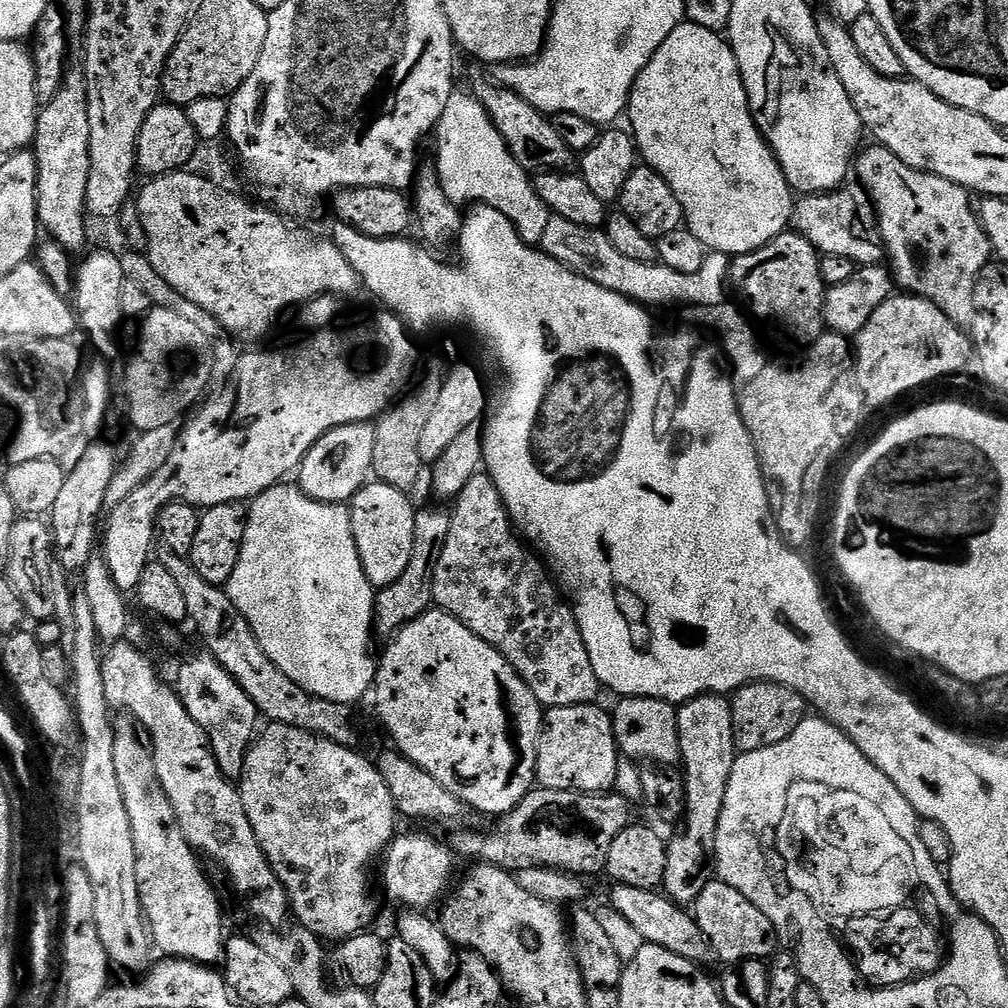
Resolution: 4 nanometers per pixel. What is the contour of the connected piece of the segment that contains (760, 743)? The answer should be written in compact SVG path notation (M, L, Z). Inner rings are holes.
M749 682L743 688L736 689L731 701L734 738L741 753L762 750L782 742L806 718L806 701L784 684Z

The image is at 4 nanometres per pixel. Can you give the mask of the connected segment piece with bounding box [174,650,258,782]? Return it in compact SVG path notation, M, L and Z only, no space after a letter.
M199 651L185 658L180 673L174 679L174 687L190 718L204 727L222 774L227 780L236 782L244 772L248 750L258 732L258 713L254 702L250 702L246 690L238 686L236 679L208 651Z

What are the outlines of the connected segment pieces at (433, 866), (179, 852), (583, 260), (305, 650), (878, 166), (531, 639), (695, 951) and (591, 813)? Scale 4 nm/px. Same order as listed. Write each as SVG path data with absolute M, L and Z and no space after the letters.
M416 832L409 836L397 835L382 856L384 888L389 898L404 904L400 906L408 910L428 910L436 899L439 901L445 895L444 887L452 876L453 853L449 852L430 837L419 836Z
M117 719L114 726L114 770L134 834L139 900L153 945L173 959L215 965L223 957L226 940L220 900L200 866L199 855L186 842L170 800L157 782L151 749L131 719Z
M561 216L549 217L539 247L564 267L571 269L604 289L620 293L648 308L654 306L712 307L725 303L724 286L727 287L730 258L723 252L710 252L704 257L696 272L678 272L659 262L640 263L625 258L609 246L607 237L593 228L580 227Z
M288 482L278 483L255 497L248 508L248 518L244 522L244 541L238 566L234 566L234 574L228 579L226 591L234 602L234 606L238 606L238 610L254 630L262 650L276 663L278 670L282 670L282 674L286 674L295 684L305 688L311 696L317 696L320 700L329 700L335 704L356 706L367 692L369 695L374 684L374 660L368 657L368 639L373 639L374 636L372 626L374 589L362 570L362 562L358 558L358 550L352 537L352 513L344 504L323 504L317 500L311 500L300 491L299 487L292 485L291 488Z
M879 146L871 147L865 147L855 157L854 176L860 179L859 187L872 201L872 209L876 212L876 226L880 230L880 241L884 243L886 260L895 283L899 287L901 284L905 293L921 296L923 300L929 300L931 304L938 306L938 310L945 312L955 324L971 325L976 278L994 256L992 244L980 224L973 197L968 189L938 174L906 166L906 162L902 162L902 158L898 158L890 150Z
M487 474L470 478L470 482L462 486L451 505L450 515L450 530L431 566L431 603L439 611L449 612L451 616L458 618L458 622L462 622L474 635L482 638L482 642L494 646L494 650L498 650L498 654L506 658L509 666L520 675L522 682L526 682L534 698L545 709L593 703L597 699L596 695L602 692L602 685L594 674L594 666L590 662L576 615L562 599L545 565L525 547L521 537L514 531L508 508L491 478Z
M613 883L611 887L610 907L627 920L630 926L634 926L634 929L638 930L643 943L662 946L701 966L713 963L714 957L710 942L706 938L706 934L702 934L702 928L698 926L695 915L687 907L677 904L671 896L661 894L656 890L642 890L638 886L626 886L618 883Z
M539 786L533 787L532 791L528 792L522 798L522 802L518 802L518 806L514 806L507 814L499 817L495 821L496 829L493 832L468 832L472 830L460 830L456 836L457 853L465 852L468 856L477 856L477 861L494 864L497 868L505 870L519 870L521 868L555 868L558 872L565 872L581 878L589 878L595 872L603 873L605 871L604 863L610 854L610 845L614 843L614 838L618 838L618 834L622 834L622 830L626 830L629 824L633 823L634 816L632 816L633 805L630 801L617 794L615 791L609 790L606 792L563 792L562 790L550 790L549 788L542 788Z

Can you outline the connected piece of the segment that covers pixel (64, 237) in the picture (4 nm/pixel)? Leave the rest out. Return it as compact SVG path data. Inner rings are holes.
M72 66L65 71L64 85L54 94L54 98L48 104L39 109L36 117L36 138L34 141L34 155L36 165L38 166L38 186L36 187L36 218L41 229L48 231L47 235L56 240L70 254L76 254L83 245L89 243L87 232L84 230L84 221L86 219L86 182L90 178L90 118L88 117L88 79L84 77L84 69L80 66Z

